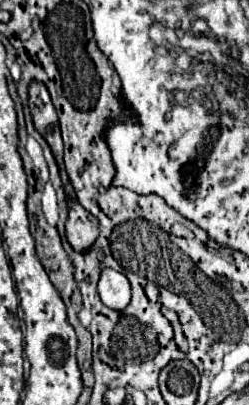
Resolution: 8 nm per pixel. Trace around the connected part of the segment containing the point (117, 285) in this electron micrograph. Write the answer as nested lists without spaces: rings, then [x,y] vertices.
[[[103,269],[103,275],[99,279],[99,297],[101,301],[113,309],[113,311],[125,311],[125,307],[131,301],[131,287],[129,281],[123,273],[113,271],[113,269]]]

